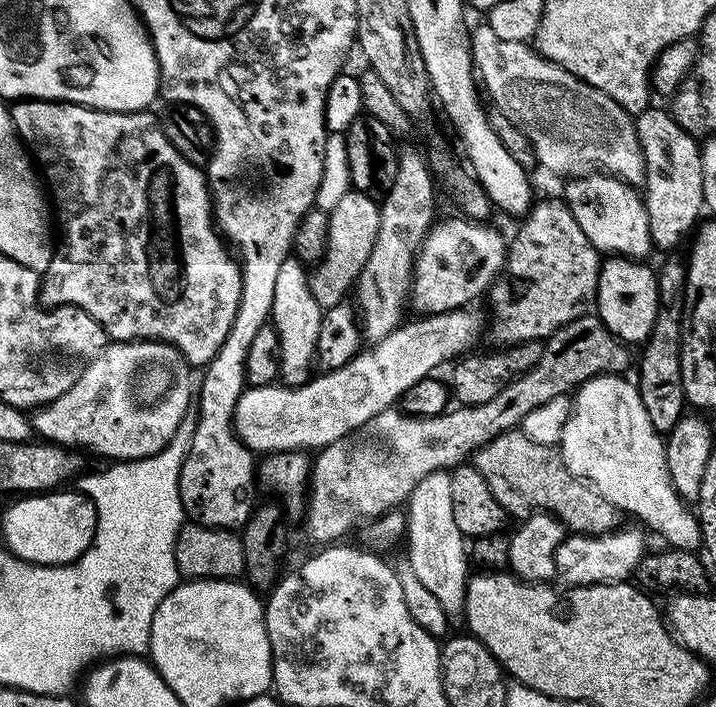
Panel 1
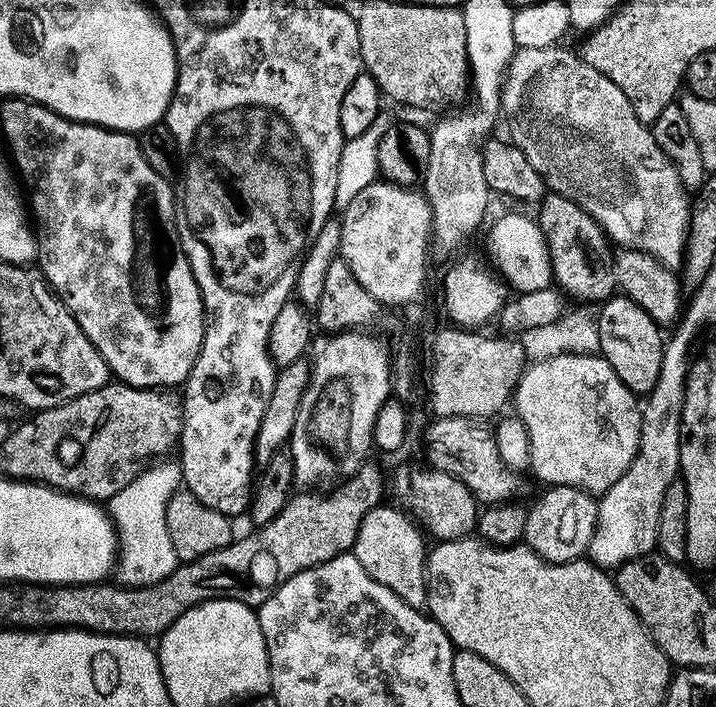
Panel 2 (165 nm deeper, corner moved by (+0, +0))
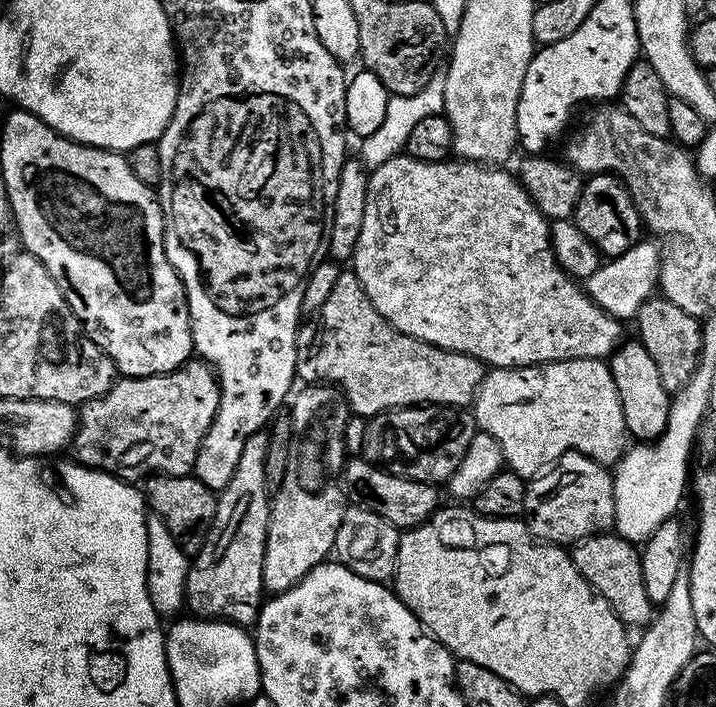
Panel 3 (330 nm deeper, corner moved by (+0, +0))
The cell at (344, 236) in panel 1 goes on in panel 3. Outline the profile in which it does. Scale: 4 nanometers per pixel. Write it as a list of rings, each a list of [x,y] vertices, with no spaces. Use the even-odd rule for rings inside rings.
[[[401,154],[371,169],[366,194],[366,215],[362,218],[362,234],[358,234],[358,246],[350,261],[366,298],[402,334],[410,334],[422,342],[444,348],[448,352],[470,354],[485,366],[492,368],[535,368],[538,364],[553,364],[559,360],[604,360],[620,347],[625,335],[625,325],[606,313],[584,291],[573,277],[565,272],[552,249],[550,221],[534,206],[528,191],[519,179],[500,166],[477,164],[470,160],[449,158],[443,162],[422,162],[418,158]]]

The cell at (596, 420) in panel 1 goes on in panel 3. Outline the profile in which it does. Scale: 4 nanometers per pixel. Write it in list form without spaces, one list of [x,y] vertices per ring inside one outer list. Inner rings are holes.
[[[559,360],[535,368],[492,368],[476,391],[474,419],[479,431],[490,434],[502,446],[505,465],[525,478],[539,476],[568,452],[581,452],[612,466],[630,444],[618,386],[614,386],[612,372],[604,360]]]

